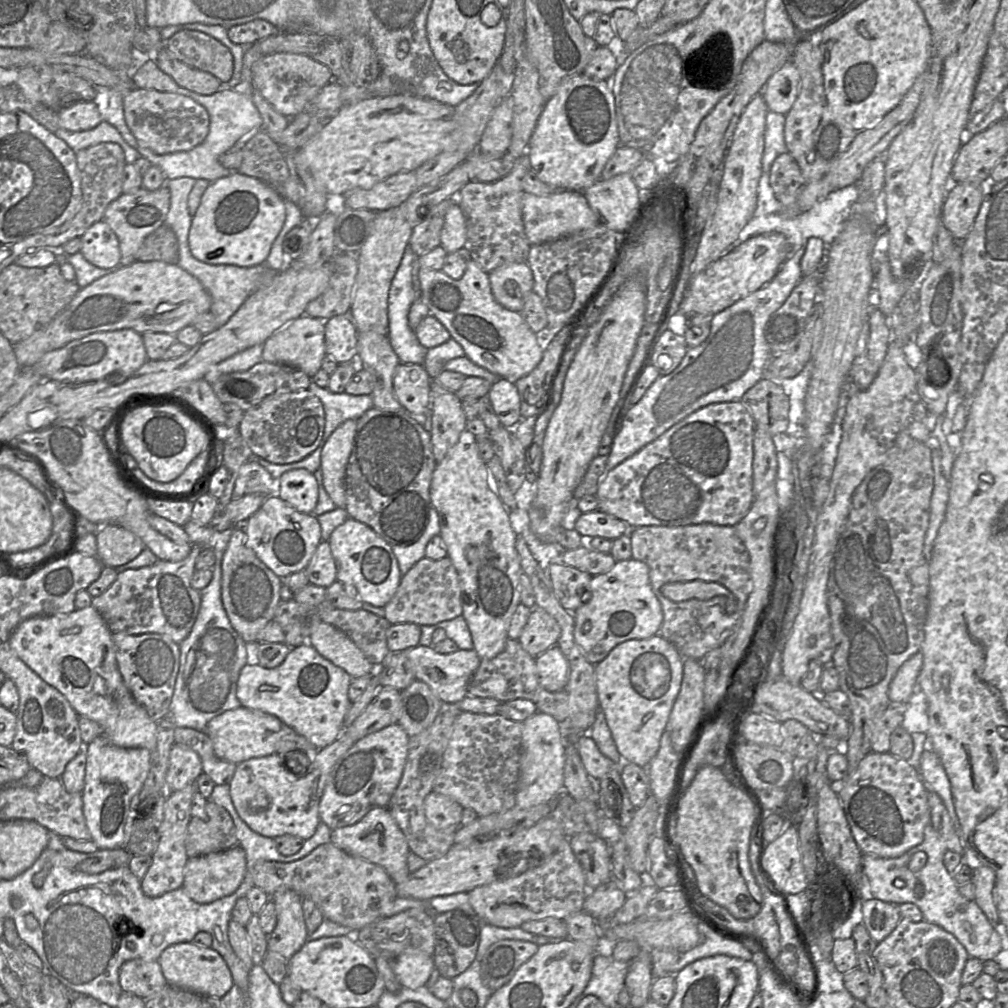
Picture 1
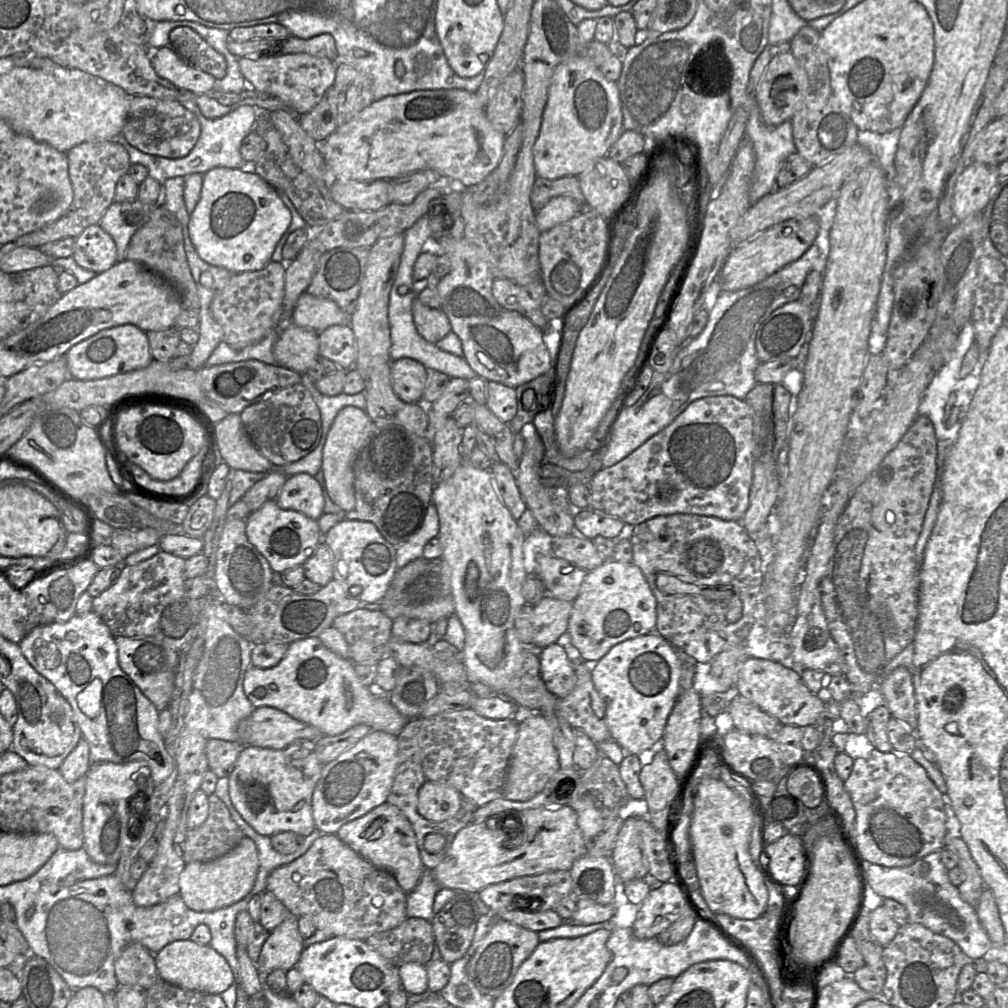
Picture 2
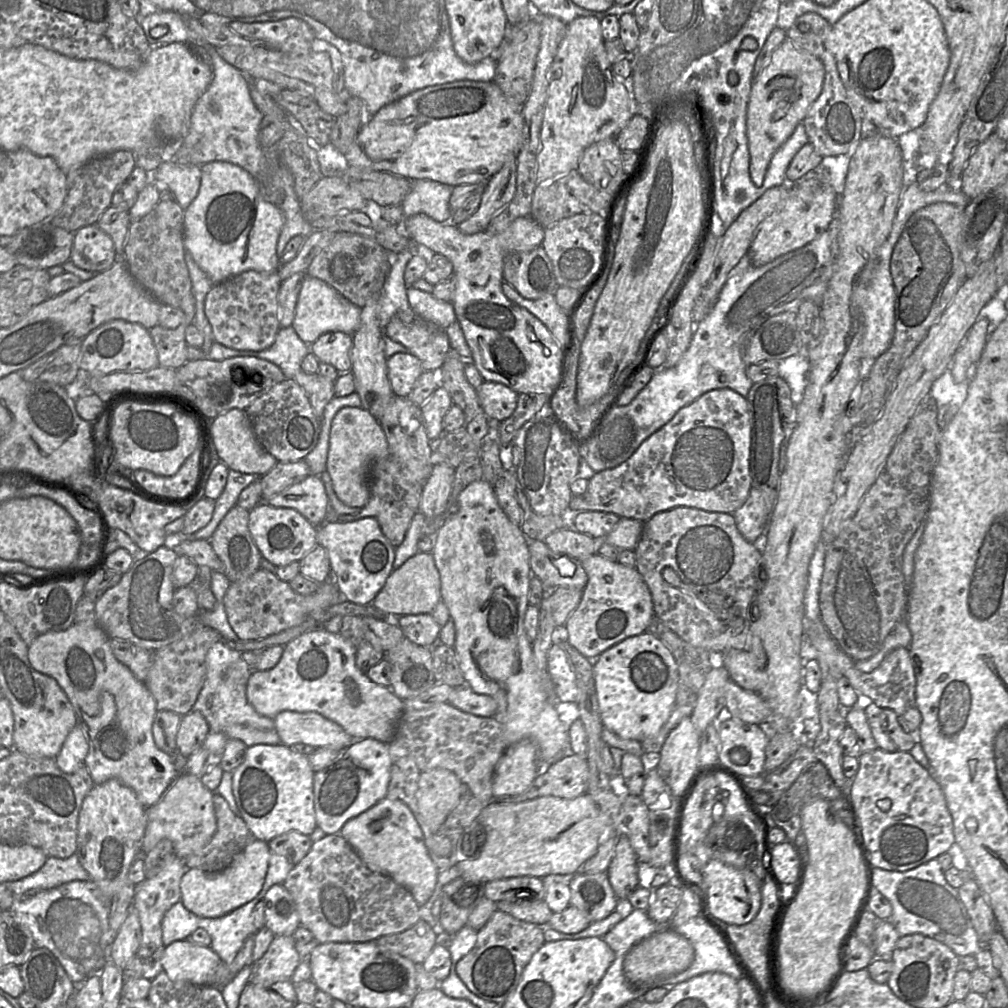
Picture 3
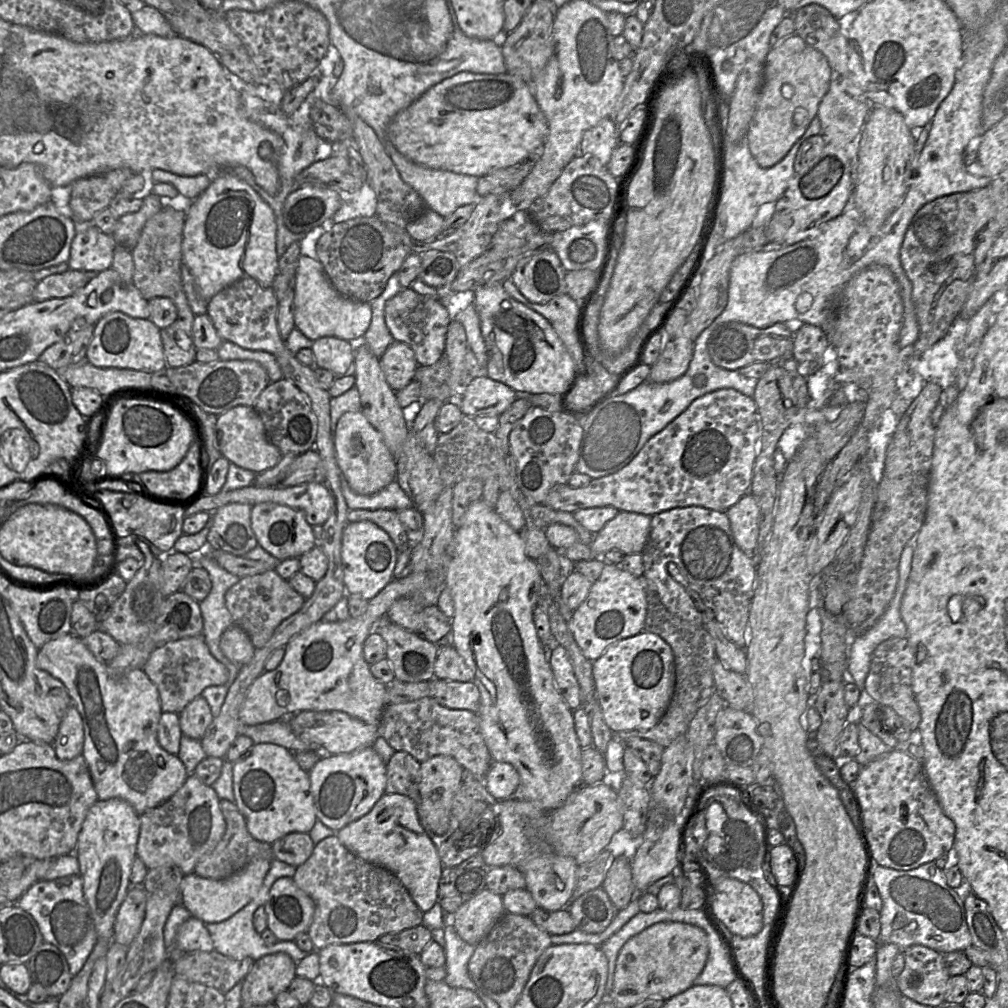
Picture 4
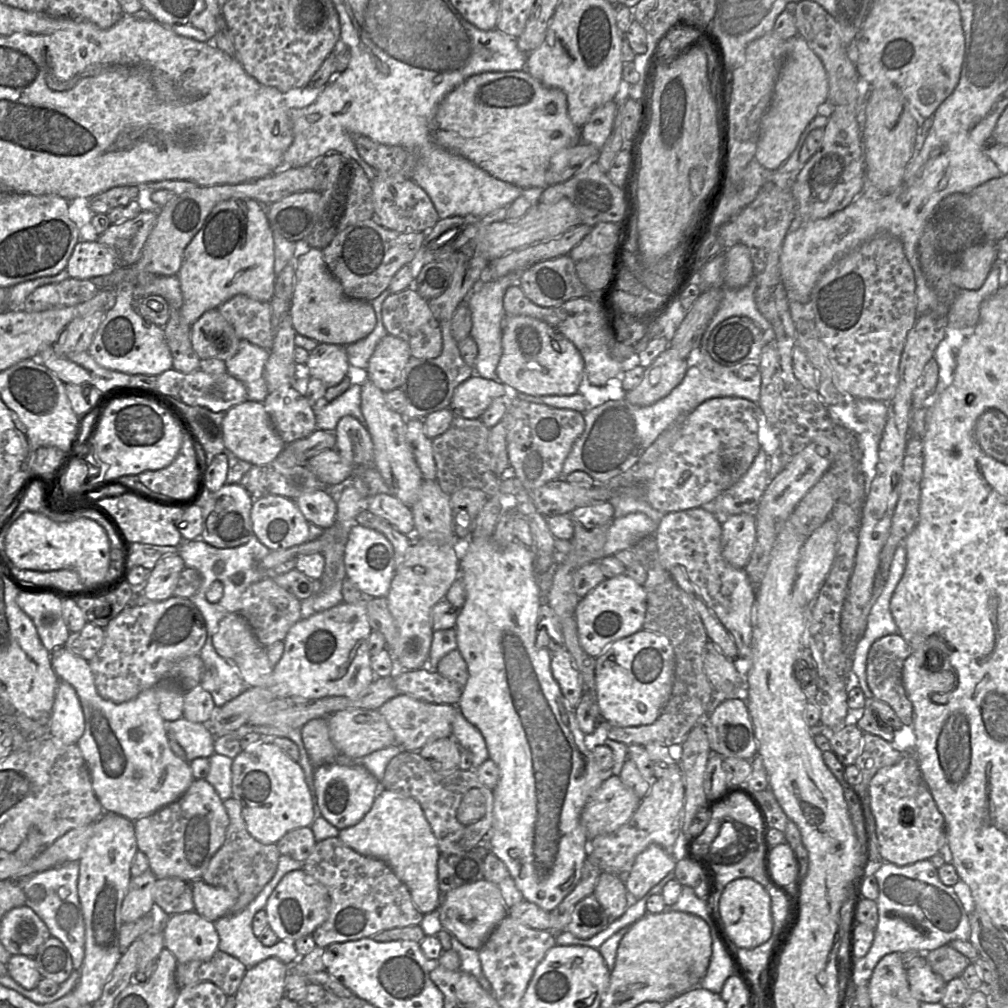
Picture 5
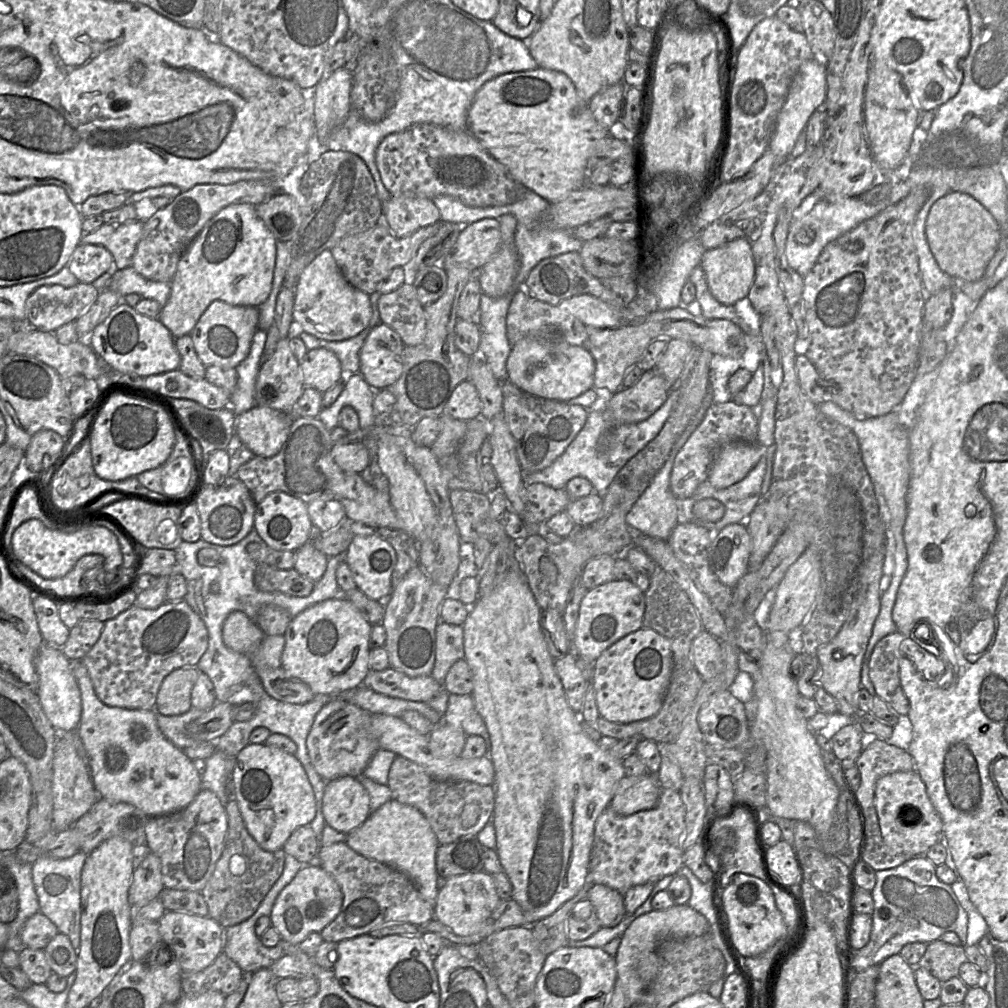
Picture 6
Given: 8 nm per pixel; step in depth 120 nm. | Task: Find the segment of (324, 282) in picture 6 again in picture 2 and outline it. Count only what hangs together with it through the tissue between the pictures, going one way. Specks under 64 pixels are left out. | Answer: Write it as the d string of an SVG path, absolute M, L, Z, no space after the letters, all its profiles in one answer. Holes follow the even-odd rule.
M305 291L297 300L291 321L320 333L333 325L350 324L350 316L332 299L316 297Z

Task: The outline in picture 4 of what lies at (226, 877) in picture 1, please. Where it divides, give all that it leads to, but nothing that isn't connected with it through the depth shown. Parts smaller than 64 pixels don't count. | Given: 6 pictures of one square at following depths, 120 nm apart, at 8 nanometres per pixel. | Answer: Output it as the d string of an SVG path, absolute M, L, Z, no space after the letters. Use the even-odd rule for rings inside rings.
M252 860L240 871L222 880L200 877L195 873L184 875L181 882L181 903L191 915L205 924L218 923L232 917L258 893L270 869L271 860Z

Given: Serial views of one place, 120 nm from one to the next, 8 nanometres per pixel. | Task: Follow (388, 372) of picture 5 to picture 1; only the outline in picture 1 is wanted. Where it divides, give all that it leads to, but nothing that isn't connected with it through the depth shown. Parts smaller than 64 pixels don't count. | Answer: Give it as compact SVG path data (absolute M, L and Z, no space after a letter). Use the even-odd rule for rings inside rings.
M400 363L393 377L396 399L412 415L427 415L431 406L432 379L422 364Z

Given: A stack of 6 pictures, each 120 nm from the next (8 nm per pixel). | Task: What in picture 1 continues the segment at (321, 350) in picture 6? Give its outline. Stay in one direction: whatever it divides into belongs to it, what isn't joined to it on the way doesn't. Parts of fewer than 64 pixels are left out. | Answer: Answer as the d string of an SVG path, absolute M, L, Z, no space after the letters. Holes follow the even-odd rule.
M351 314L337 315L325 322L326 354L335 358L337 363L356 362L358 357L358 330L352 321Z

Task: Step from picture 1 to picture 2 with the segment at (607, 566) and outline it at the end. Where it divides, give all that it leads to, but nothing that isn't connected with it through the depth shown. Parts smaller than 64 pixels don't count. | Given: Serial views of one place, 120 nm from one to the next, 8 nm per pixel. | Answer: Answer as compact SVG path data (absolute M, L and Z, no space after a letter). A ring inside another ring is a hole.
M577 532L552 538L552 554L575 563L587 572L602 565L606 559L599 553L592 540Z

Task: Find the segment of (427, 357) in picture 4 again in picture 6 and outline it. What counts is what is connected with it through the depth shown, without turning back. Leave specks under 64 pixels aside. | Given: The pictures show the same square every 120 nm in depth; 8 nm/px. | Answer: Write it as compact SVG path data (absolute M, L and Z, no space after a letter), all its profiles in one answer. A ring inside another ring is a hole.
M403 283L396 290L382 294L378 310L381 322L396 331L404 345L416 346L424 341L425 310L413 285Z

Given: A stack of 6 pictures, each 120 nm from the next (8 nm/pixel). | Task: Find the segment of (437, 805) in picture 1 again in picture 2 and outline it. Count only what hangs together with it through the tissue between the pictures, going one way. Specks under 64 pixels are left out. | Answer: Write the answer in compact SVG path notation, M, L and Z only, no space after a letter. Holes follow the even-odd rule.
M426 780L418 792L418 813L432 822L442 822L461 809L461 794L452 786Z

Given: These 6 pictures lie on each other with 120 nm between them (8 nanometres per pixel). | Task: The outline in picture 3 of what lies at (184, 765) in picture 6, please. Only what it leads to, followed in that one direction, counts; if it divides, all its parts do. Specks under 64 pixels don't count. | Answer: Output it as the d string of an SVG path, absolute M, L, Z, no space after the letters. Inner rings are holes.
M74 622L64 631L49 631L38 636L28 646L27 656L36 671L58 683L71 703L77 724L82 725L88 737L89 749L84 764L94 784L118 779L136 793L144 807L150 807L162 798L179 773L172 754L160 750L153 738L152 725L157 713L154 697L145 683L139 681L127 666L115 658L110 639L98 625L80 625Z

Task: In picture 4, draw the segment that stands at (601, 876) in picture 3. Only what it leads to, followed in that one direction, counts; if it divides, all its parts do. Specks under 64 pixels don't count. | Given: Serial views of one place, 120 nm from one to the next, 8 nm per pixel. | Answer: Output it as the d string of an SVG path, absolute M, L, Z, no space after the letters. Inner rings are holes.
M602 887L582 894L572 900L567 908L577 929L591 934L603 932L618 911Z

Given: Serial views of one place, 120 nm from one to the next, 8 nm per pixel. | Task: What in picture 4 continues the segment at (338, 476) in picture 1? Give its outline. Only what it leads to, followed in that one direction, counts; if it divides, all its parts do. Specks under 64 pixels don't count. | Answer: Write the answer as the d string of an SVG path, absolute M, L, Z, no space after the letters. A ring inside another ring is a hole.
M346 412L338 420L333 438L337 464L351 490L359 495L374 494L396 479L396 462L381 434L363 413Z

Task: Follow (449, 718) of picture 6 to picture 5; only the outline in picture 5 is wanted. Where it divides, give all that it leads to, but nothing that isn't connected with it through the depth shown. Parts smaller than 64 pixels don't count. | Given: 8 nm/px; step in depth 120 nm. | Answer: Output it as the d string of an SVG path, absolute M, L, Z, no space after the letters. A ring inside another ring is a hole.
M458 710L452 724L452 737L462 750L470 752L473 769L489 759L485 740L481 733L470 724Z

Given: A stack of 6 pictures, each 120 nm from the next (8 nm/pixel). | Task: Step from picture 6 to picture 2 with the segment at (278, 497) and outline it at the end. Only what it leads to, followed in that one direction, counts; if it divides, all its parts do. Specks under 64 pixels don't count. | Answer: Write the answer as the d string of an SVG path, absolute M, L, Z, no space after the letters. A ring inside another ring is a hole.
M276 500L267 501L261 508L251 512L246 519L246 535L265 557L272 571L279 574L303 565L323 539L317 520L294 510L282 509Z

